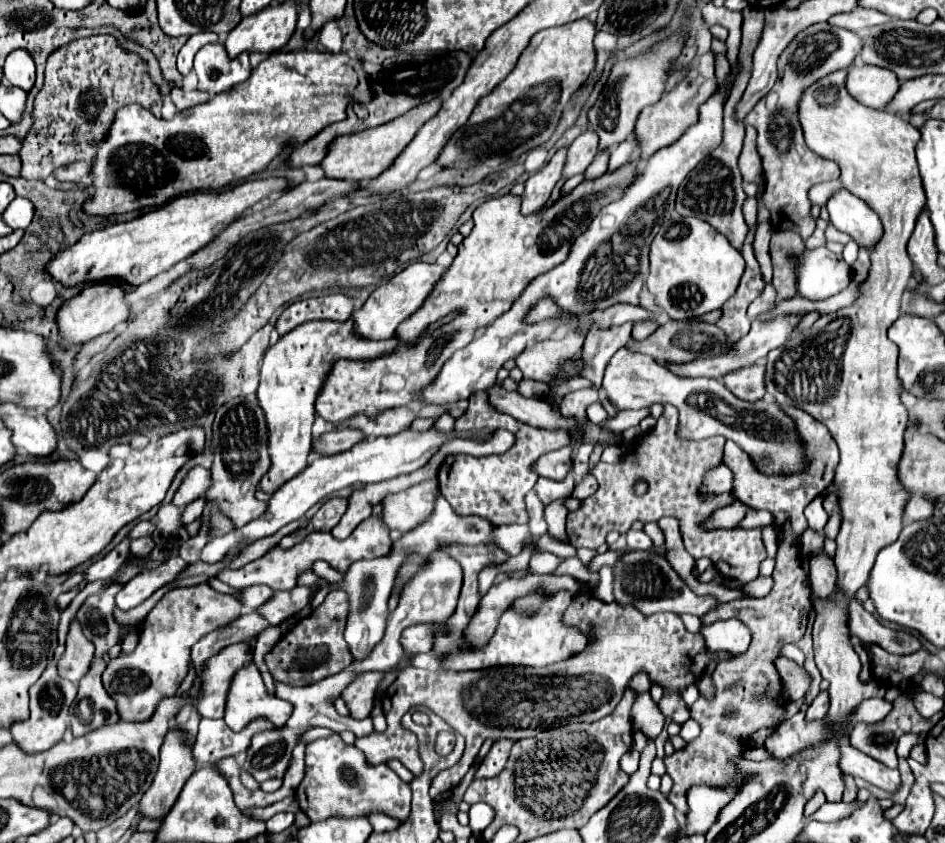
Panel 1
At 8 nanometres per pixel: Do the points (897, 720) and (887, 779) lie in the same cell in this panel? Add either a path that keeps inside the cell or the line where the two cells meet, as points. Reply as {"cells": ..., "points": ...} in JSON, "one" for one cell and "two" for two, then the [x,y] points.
{"cells":"two","points":[[848,737],[850,743],[861,750],[861,752],[882,762],[886,767],[897,769]]}

